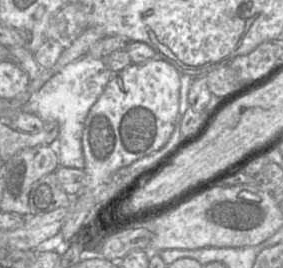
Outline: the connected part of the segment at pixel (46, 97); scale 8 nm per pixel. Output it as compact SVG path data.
M85 55L66 65L53 75L28 102L20 109L39 116L44 122L56 121L59 125L59 164L67 168L84 169L85 160L82 150L82 134L86 117L91 107L103 93L113 76L104 59Z

